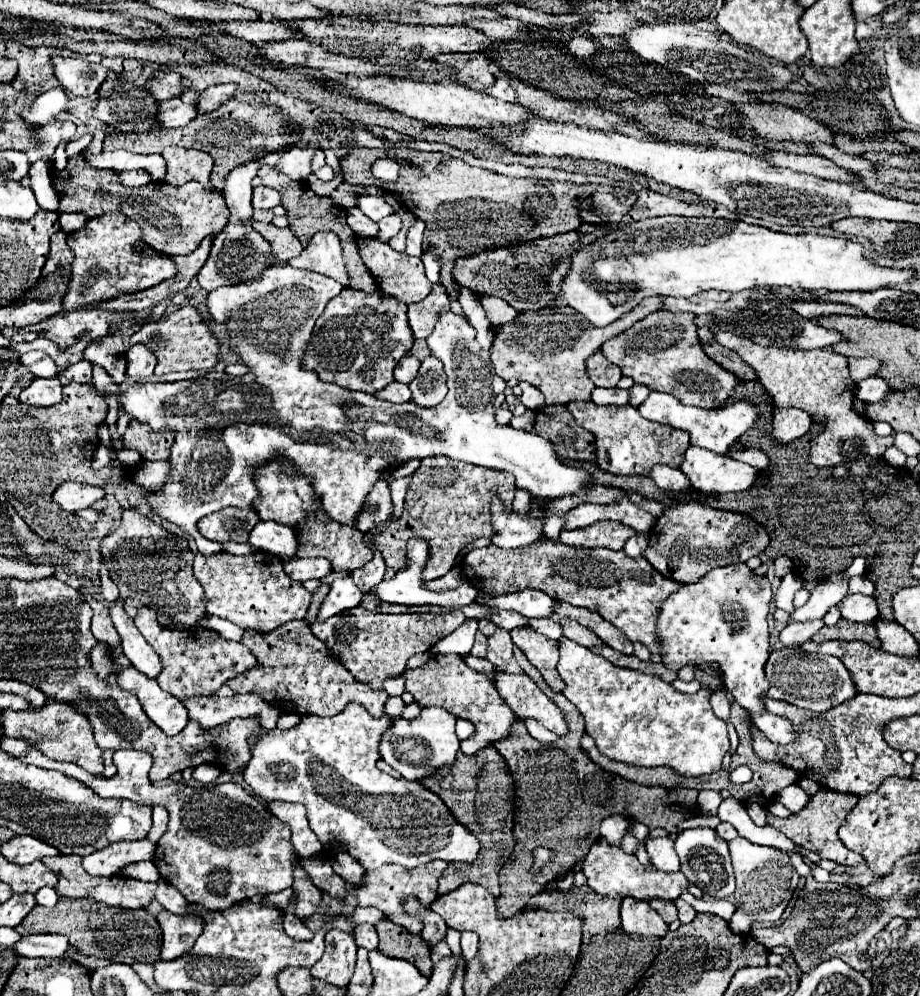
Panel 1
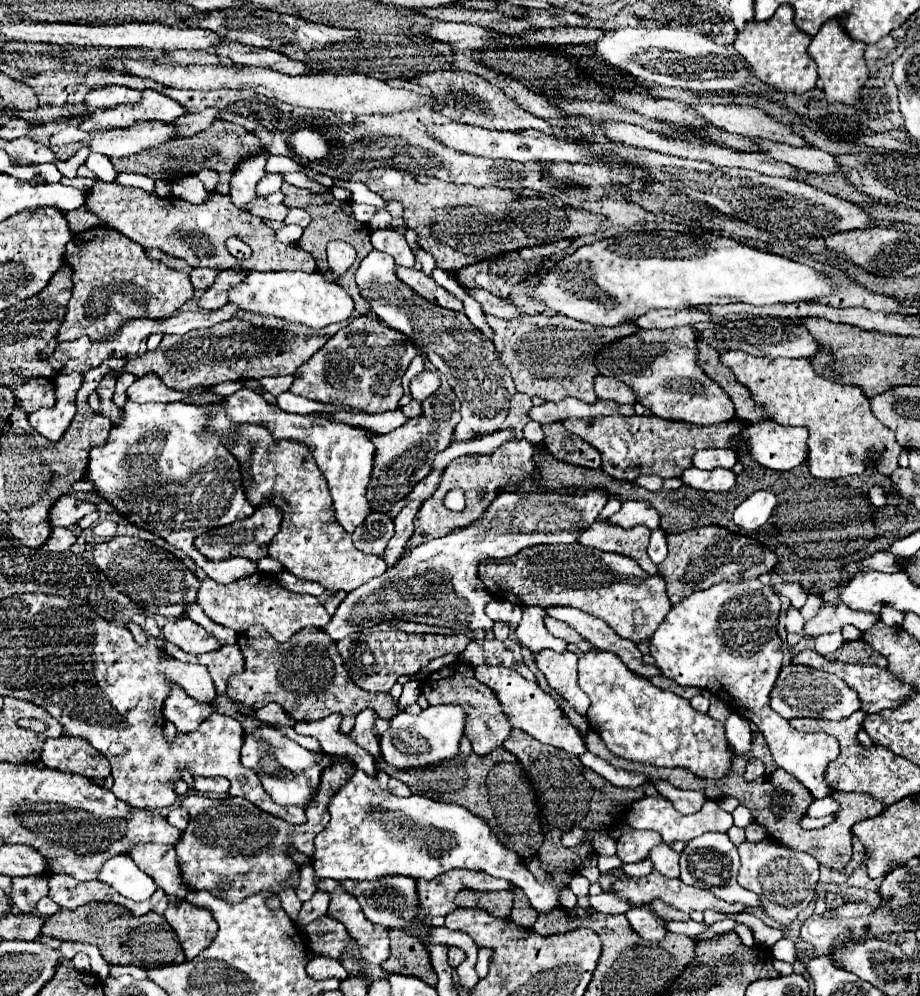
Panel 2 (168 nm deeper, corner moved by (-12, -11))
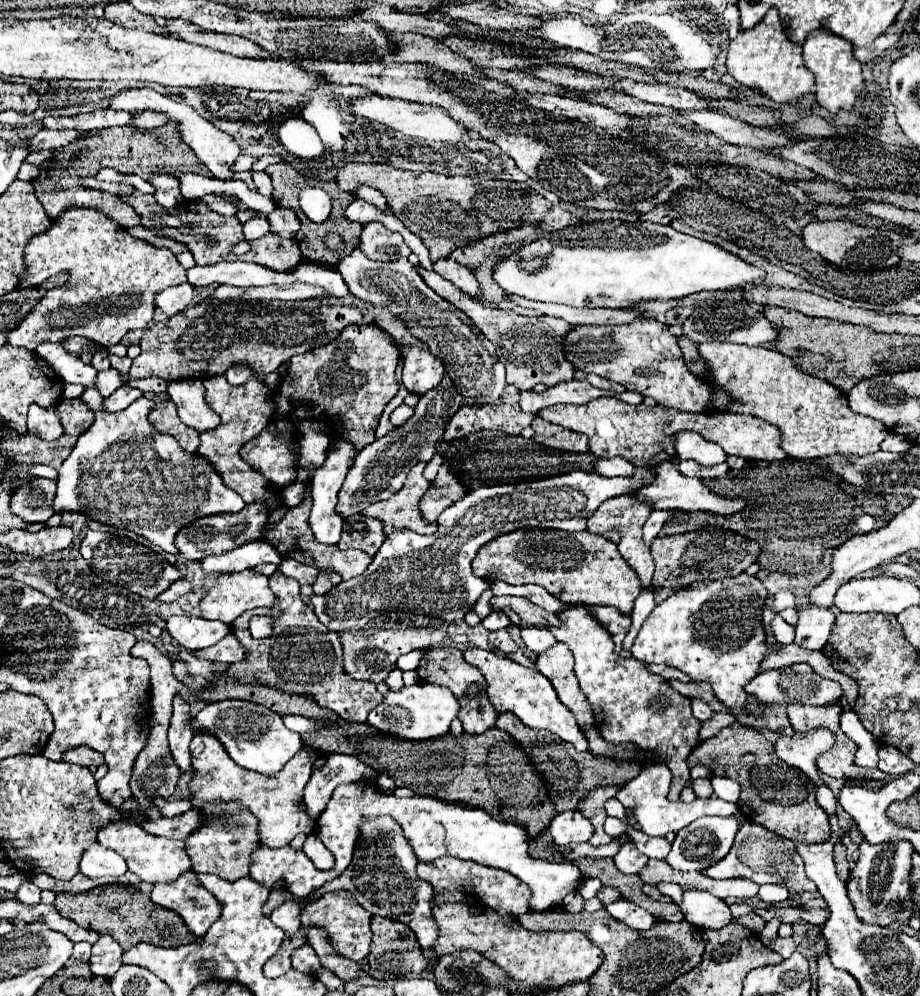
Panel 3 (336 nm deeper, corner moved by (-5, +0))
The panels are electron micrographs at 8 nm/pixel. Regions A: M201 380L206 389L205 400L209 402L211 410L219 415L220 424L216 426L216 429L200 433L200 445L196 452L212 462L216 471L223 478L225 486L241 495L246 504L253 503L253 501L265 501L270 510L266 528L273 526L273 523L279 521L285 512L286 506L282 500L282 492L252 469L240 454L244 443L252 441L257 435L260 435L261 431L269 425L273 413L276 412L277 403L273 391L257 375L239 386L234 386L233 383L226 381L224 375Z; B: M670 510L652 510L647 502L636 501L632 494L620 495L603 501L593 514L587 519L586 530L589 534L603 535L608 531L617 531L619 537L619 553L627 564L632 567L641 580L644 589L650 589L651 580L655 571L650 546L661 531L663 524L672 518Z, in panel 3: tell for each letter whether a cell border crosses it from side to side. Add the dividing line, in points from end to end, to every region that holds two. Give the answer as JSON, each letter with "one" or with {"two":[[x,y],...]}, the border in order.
{"A":"one","B":{"two":[[652,510],[641,527],[641,537],[649,546]]}}

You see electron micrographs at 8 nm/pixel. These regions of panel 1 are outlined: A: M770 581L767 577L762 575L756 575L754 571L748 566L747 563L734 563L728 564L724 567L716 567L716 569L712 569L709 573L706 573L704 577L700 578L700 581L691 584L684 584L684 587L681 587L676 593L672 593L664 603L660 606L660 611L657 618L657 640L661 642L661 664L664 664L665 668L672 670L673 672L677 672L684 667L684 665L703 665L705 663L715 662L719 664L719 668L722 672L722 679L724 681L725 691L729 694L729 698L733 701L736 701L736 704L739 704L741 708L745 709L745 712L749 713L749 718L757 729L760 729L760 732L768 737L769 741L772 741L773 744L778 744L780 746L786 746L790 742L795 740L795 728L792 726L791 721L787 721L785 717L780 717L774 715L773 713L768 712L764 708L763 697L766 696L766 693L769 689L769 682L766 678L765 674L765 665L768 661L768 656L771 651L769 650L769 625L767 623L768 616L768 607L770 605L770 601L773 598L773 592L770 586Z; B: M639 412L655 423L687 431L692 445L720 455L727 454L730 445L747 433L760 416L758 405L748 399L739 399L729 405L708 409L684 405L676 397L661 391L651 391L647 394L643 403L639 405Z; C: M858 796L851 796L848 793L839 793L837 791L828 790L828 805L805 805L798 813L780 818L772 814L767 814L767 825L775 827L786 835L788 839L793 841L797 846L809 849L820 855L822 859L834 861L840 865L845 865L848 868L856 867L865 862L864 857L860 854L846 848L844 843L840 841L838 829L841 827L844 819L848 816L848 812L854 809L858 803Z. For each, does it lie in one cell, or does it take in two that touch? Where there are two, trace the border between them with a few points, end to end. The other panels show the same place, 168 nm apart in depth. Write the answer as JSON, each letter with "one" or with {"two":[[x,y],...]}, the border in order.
{"A":"one","B":"one","C":"one"}

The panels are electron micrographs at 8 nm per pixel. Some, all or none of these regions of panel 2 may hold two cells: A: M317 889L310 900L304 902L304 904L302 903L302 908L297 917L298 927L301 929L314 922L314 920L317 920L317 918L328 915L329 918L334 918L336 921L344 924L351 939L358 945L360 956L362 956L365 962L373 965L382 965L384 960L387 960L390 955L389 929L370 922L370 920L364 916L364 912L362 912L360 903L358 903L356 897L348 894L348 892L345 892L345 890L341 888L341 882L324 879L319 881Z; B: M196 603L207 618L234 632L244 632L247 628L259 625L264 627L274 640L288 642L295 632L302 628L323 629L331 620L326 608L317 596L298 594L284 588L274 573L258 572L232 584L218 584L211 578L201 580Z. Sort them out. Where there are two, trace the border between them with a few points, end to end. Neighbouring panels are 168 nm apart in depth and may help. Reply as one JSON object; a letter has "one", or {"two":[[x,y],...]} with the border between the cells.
{"A":{"two":[[318,890],[324,889],[330,894],[327,914]]},"B":"one"}

